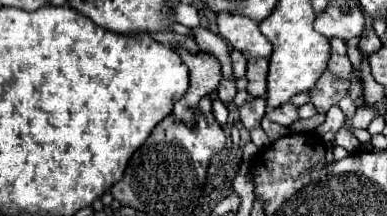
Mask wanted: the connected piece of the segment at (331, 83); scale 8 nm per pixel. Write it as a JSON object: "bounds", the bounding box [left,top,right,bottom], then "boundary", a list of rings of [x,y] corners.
{"bounds":[309,69,363,113],"boundary":[[[353,69],[353,73],[351,73],[349,79],[343,79],[343,77],[333,75],[331,71],[325,71],[321,75],[321,79],[317,81],[317,85],[309,91],[311,103],[315,105],[317,113],[327,113],[329,107],[333,107],[333,105],[339,103],[339,99],[347,97],[349,95],[349,89],[351,89],[349,87],[351,79],[363,83],[363,77],[361,77],[359,69]]]}

